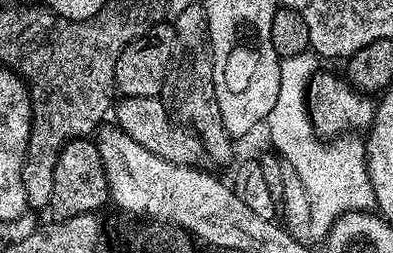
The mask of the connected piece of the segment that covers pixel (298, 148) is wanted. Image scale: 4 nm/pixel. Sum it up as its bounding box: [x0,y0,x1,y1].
[264,51,375,234]

